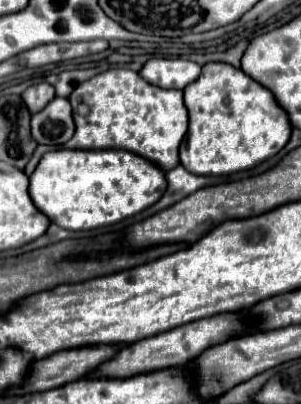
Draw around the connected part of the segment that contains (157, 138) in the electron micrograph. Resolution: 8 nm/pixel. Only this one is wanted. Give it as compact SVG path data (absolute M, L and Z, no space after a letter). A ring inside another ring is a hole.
M108 70L104 74L98 74L78 84L73 92L69 101L73 107L74 120L76 120L76 132L66 144L66 148L80 148L80 150L124 148L152 160L156 166L164 170L178 166L178 146L188 130L188 110L182 100L182 90L174 90L174 88L164 90L164 88L152 86L132 70Z

